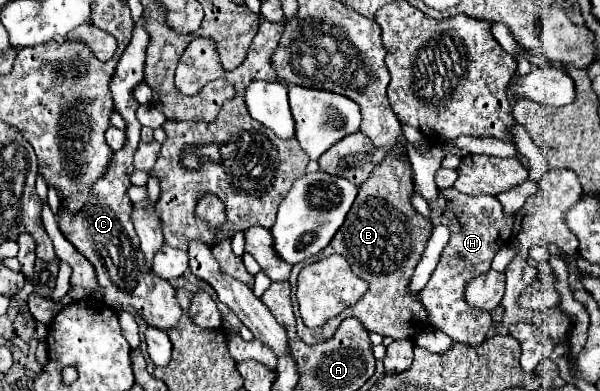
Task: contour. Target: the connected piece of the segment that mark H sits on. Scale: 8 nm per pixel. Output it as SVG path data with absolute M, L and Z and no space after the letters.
M454 187L440 189L438 197L430 201L428 205L430 205L428 221L432 223L432 227L446 225L450 229L450 241L444 247L440 261L434 273L430 275L426 287L418 295L420 303L424 305L432 327L446 333L452 341L476 347L486 339L492 319L490 319L490 313L472 309L464 301L464 285L470 279L490 271L490 263L494 255L510 241L514 215L504 213L500 201L494 195L470 197L470 195L460 193Z

